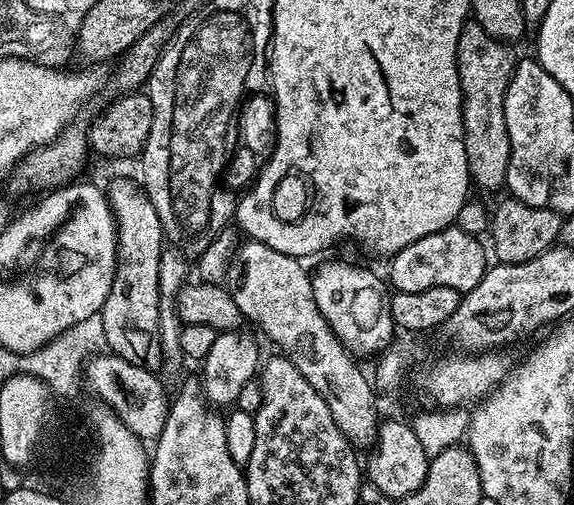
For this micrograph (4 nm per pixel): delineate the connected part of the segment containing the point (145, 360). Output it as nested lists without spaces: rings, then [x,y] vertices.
[[[116,180],[112,185],[107,185],[106,195],[116,223],[114,282],[100,312],[102,326],[106,326],[106,342],[111,355],[121,356],[140,368],[156,370],[162,361],[158,330],[158,262],[166,246],[162,222],[158,218],[158,210],[154,210],[150,198],[137,181],[135,184],[132,180]]]

